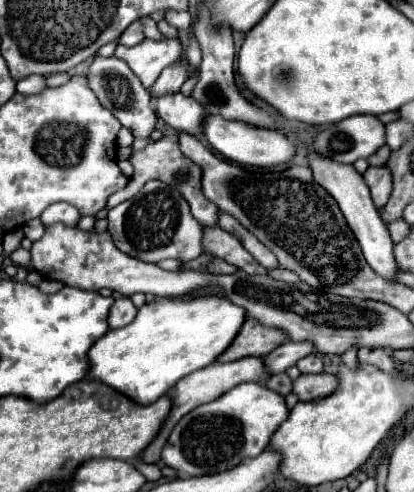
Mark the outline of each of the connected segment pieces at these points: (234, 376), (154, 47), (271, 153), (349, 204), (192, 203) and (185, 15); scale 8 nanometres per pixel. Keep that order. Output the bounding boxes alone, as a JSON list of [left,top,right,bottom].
[[139,356,267,464],[113,38,181,90],[203,114,295,168],[309,152,397,282],[107,138,219,224],[165,10,189,30]]

